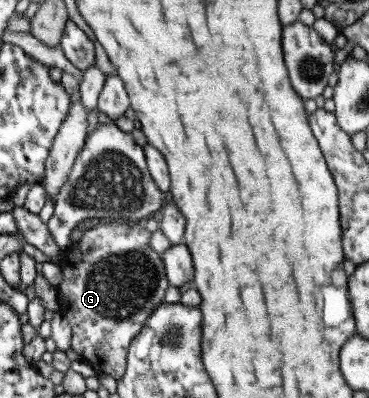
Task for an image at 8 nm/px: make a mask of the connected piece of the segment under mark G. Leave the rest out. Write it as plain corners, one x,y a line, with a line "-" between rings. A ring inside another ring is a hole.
114,221
97,223
83,231
79,240
59,256
57,265
62,278
55,288
58,292
58,308
70,327
70,348
80,356
80,360
89,363
97,374
107,374
114,379
123,376
129,344
152,310
162,302
168,287
162,260
159,253
149,248
149,237
150,232
141,224

